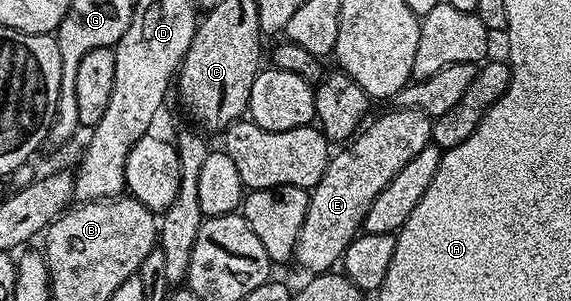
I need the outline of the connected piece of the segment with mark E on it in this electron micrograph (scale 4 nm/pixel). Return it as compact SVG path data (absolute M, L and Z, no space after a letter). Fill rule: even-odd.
M395 107L392 113L383 113L375 122L373 121L354 140L344 144L340 148L343 149L340 153L338 150L332 156L331 161L325 167L325 175L321 175L321 183L317 183L314 189L310 190L305 211L305 223L301 223L301 235L295 244L293 258L294 264L297 263L301 268L308 269L306 271L308 274L326 273L334 270L342 262L343 252L362 230L363 220L373 199L377 199L377 195L381 195L381 191L385 191L385 187L389 187L393 175L397 175L397 171L401 171L401 167L405 167L405 163L409 163L409 159L413 159L413 155L421 155L425 146L431 144L432 118L419 109Z

